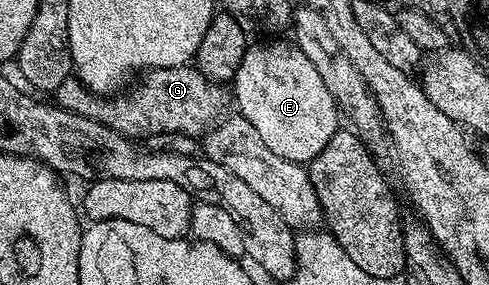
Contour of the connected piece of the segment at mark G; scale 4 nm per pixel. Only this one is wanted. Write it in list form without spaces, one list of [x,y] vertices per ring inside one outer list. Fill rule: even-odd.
[[[186,64],[184,66],[168,66],[167,68],[159,68],[158,70],[151,70],[140,75],[141,83],[138,84],[137,87],[133,90],[133,95],[130,98],[117,98],[121,96],[98,96],[92,94],[89,89],[84,86],[83,83],[78,82],[76,80],[70,80],[64,82],[62,86],[55,91],[55,102],[56,105],[61,106],[63,109],[67,109],[72,113],[77,113],[79,116],[89,117],[91,120],[98,121],[99,124],[106,125],[107,128],[114,129],[115,132],[119,134],[124,134],[125,137],[132,140],[141,140],[139,138],[145,138],[145,140],[152,139],[154,134],[191,134],[194,136],[201,136],[206,133],[210,128],[217,125],[219,119],[226,113],[225,110],[225,92],[227,96],[227,90],[224,85],[214,84],[212,82],[207,81],[203,75],[199,71],[197,71],[196,65]]]

